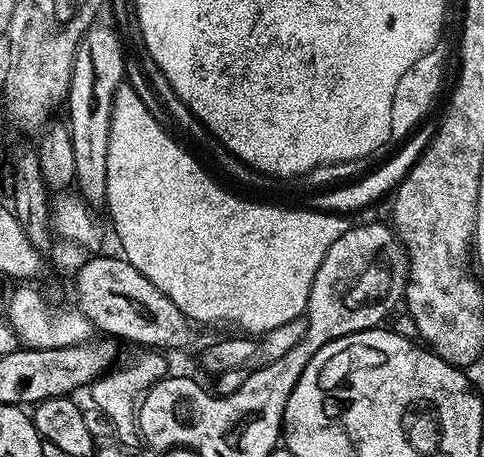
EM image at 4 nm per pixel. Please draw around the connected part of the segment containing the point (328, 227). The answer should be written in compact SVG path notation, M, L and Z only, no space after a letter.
M122 85L113 98L111 133L107 145L107 193L109 219L117 234L120 254L159 293L171 297L194 324L230 323L233 329L261 337L266 331L302 318L311 297L311 281L331 245L351 226L344 214L301 207L272 207L252 203L220 187L189 151L184 151L161 128L158 116L143 105L135 89Z

